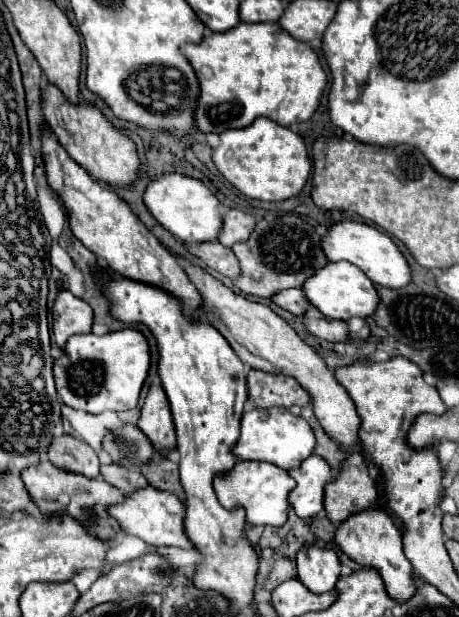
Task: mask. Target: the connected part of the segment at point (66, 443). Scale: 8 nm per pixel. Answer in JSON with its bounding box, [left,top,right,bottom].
[47,434,99,478]

